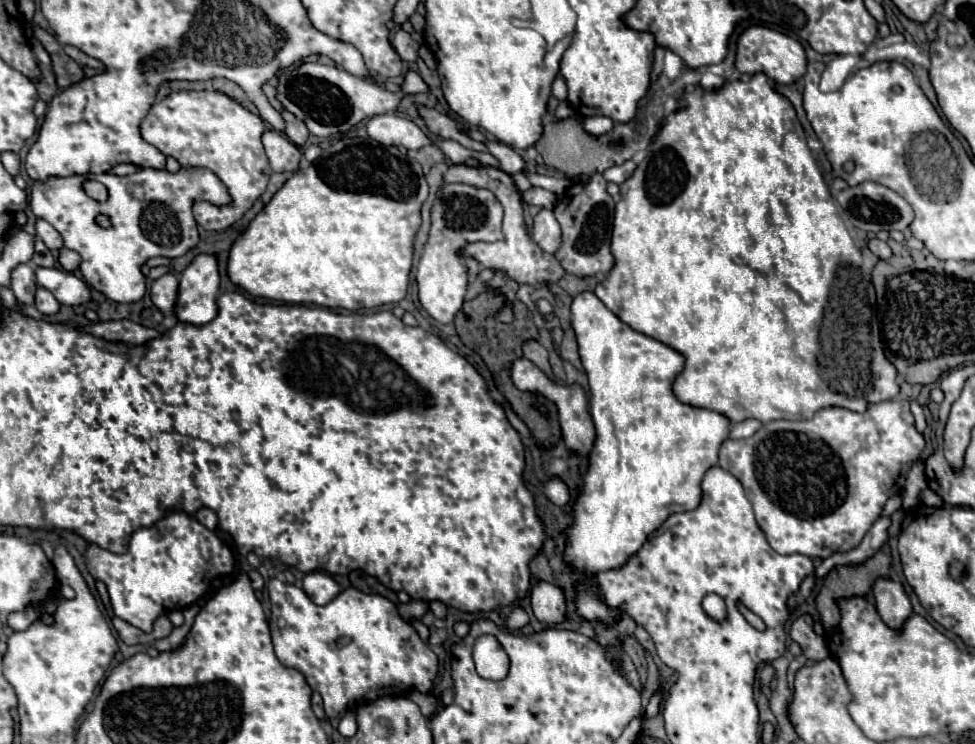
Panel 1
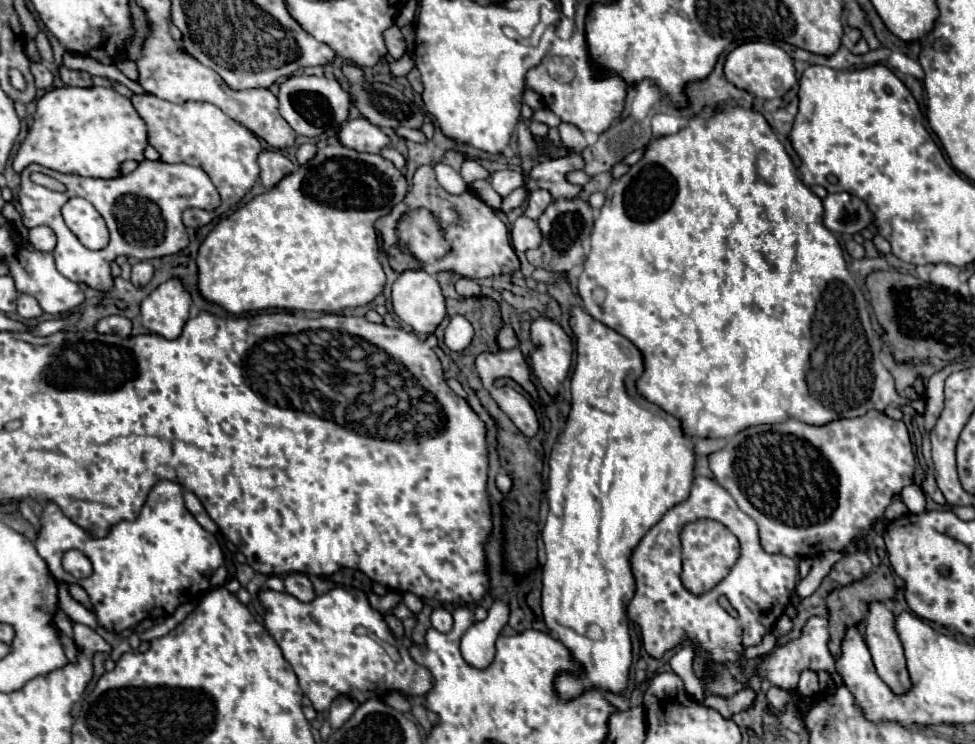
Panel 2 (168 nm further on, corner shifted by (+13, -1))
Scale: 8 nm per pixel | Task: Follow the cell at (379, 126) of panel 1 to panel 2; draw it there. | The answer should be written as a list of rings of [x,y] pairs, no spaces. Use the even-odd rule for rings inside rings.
[[[364,118],[348,120],[338,132],[338,140],[346,148],[370,154],[378,154],[384,146],[388,146],[388,136],[378,126],[370,124]]]

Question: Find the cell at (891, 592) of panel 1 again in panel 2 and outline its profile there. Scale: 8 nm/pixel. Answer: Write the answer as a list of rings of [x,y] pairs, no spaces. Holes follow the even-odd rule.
[[[872,602],[866,618],[866,644],[872,654],[878,676],[894,694],[906,694],[912,686],[902,642],[894,628],[894,614],[884,602]]]

